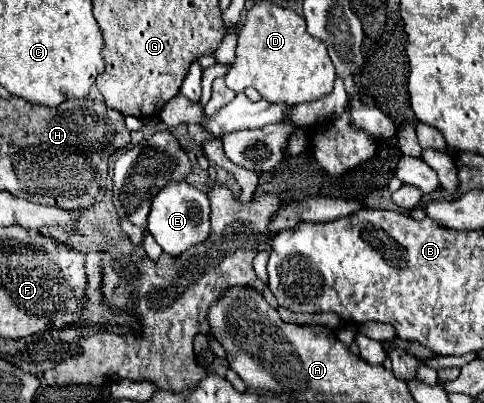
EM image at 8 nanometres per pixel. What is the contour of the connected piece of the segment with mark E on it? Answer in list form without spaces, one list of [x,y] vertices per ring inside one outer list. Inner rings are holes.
[[[172,180],[168,188],[160,190],[156,194],[156,200],[152,200],[152,210],[148,216],[148,230],[154,236],[154,240],[162,246],[164,252],[178,256],[186,252],[190,246],[200,244],[210,234],[210,220],[208,220],[208,198],[198,188],[190,186],[186,180]]]

